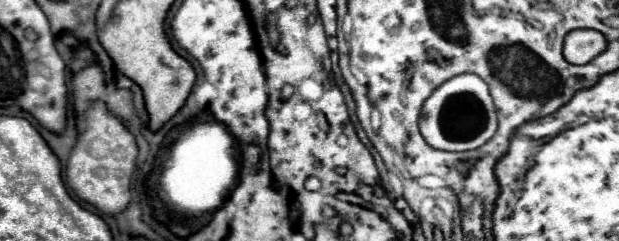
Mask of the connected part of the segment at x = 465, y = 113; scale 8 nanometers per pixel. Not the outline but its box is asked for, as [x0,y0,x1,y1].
[420,74,496,150]

